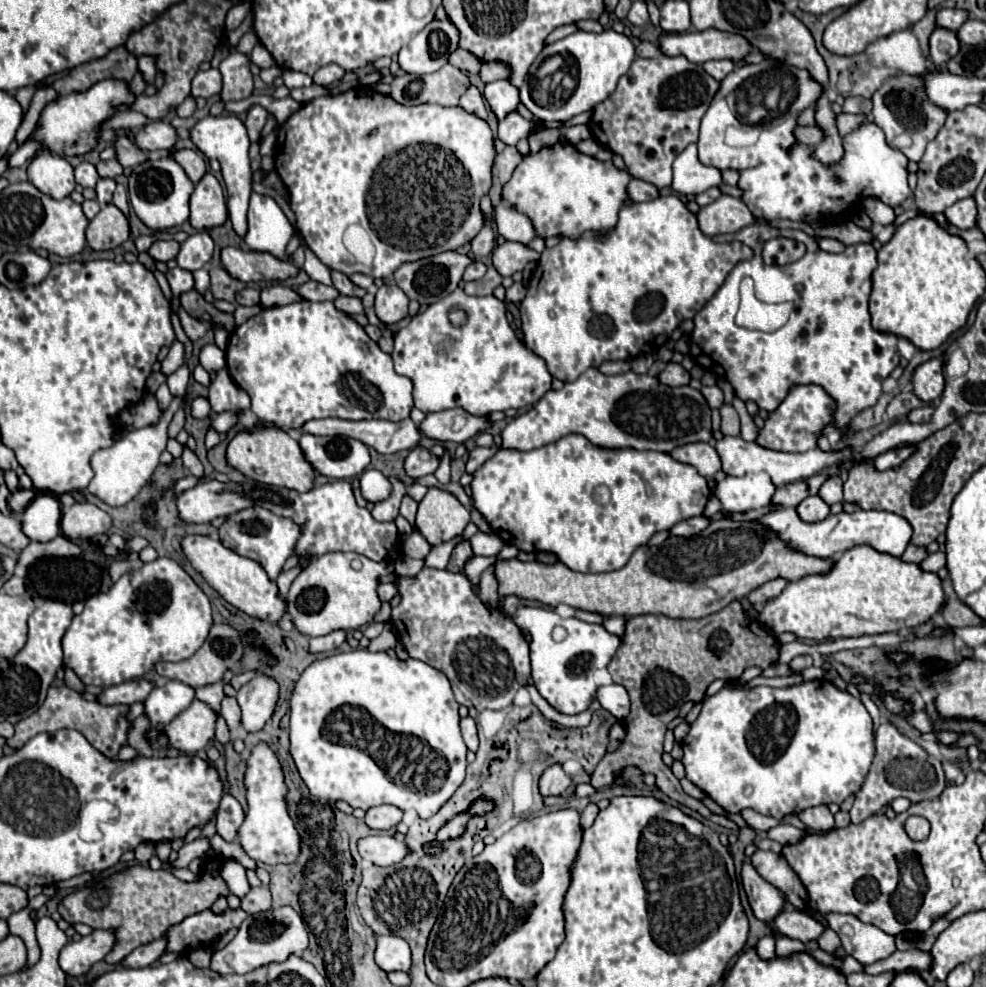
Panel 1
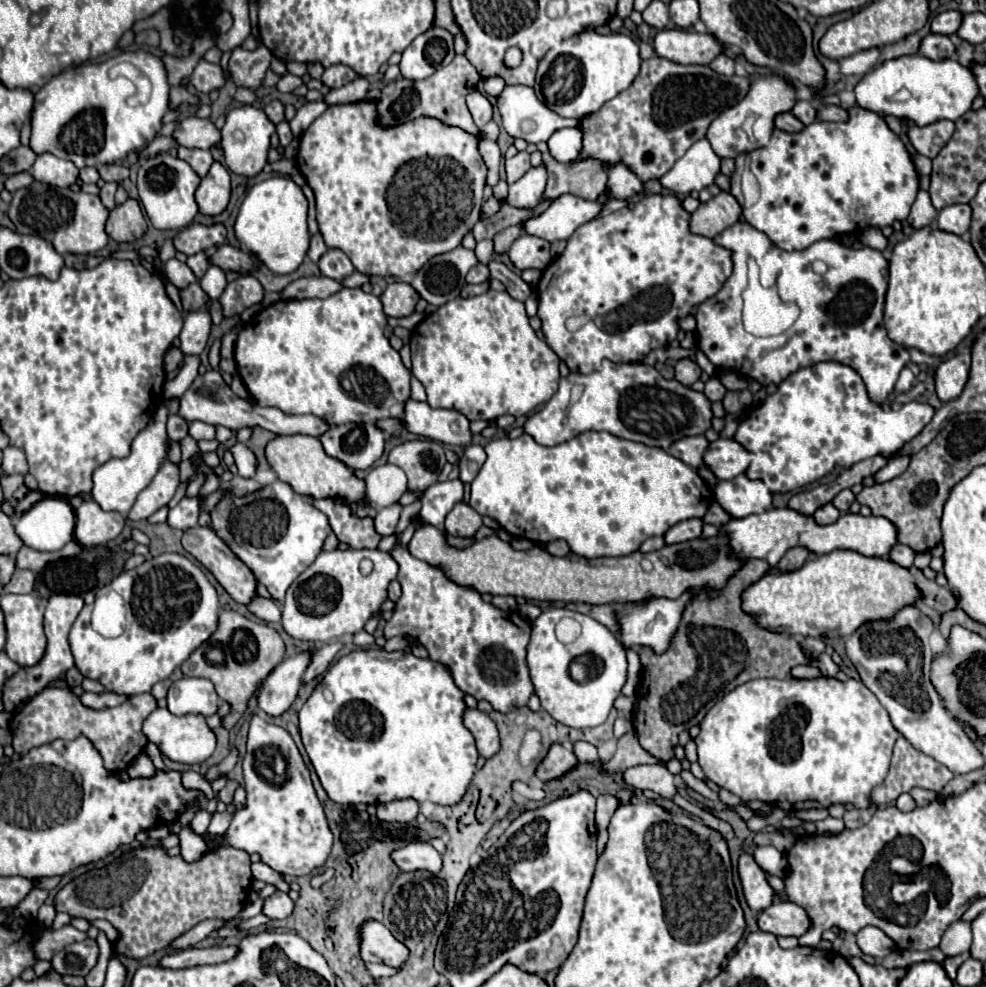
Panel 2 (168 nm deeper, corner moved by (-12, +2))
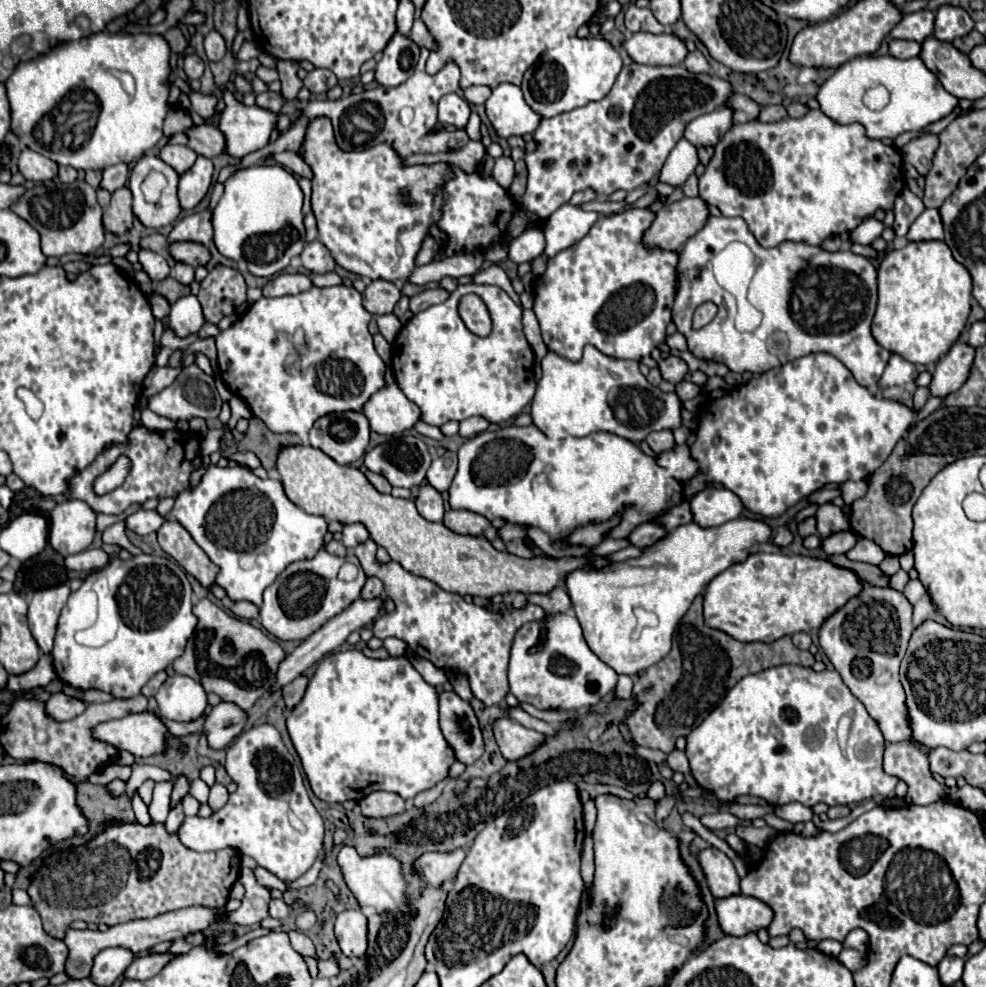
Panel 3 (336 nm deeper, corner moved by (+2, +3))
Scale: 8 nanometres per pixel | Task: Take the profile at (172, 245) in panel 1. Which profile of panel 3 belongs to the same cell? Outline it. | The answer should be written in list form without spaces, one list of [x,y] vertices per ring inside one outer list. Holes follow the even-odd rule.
[[[202,210],[182,218],[174,230],[170,232],[168,240],[182,240],[182,242],[198,242],[210,244],[212,242],[212,224],[210,224],[210,210]]]

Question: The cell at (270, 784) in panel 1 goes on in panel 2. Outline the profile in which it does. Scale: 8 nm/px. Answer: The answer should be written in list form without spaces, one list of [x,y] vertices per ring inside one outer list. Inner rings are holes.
[[[254,715],[250,721],[248,731],[248,747],[246,757],[242,761],[244,767],[244,789],[248,793],[246,797],[246,809],[236,811],[234,819],[230,823],[230,829],[224,837],[218,837],[210,849],[220,847],[224,841],[228,841],[236,849],[244,849],[246,853],[258,853],[260,859],[276,869],[282,875],[290,877],[302,877],[310,875],[314,869],[322,867],[326,863],[326,857],[332,847],[332,833],[328,829],[322,805],[316,797],[316,791],[310,781],[310,773],[302,761],[302,755],[298,753],[298,747],[294,745],[288,731],[284,731],[278,725],[266,723],[262,715]]]

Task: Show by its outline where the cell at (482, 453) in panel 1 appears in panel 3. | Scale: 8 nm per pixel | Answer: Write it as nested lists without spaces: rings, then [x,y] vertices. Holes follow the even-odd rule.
[[[446,452],[444,456],[434,458],[430,468],[428,468],[428,474],[426,474],[428,484],[432,488],[436,488],[438,492],[446,492],[450,488],[450,484],[452,484],[456,466],[458,466],[456,452]]]

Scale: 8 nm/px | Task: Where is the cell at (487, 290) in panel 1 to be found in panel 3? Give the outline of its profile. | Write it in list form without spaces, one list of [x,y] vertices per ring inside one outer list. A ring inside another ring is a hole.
[[[432,288],[432,290],[424,290],[416,296],[410,298],[410,312],[416,314],[420,310],[426,310],[428,306],[434,306],[434,304],[440,304],[442,300],[446,300],[446,296],[450,296],[446,290],[442,288]]]

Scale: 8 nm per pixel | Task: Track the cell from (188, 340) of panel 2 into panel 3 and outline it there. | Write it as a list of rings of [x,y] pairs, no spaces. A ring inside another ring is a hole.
[[[188,294],[188,296],[180,298],[176,304],[172,304],[172,312],[168,318],[170,318],[174,332],[178,332],[178,336],[182,336],[182,338],[196,334],[202,328],[202,324],[206,322],[200,302],[194,294]]]

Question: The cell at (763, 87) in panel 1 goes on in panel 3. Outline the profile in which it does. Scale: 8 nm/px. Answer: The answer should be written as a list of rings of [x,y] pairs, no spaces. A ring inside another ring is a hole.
[[[720,106],[714,112],[702,114],[694,118],[690,124],[686,124],[684,138],[694,146],[714,146],[722,138],[722,132],[730,128],[730,124],[730,110]]]

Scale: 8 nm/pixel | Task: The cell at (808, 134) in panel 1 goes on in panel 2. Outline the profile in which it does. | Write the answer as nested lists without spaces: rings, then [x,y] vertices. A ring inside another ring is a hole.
[[[782,113],[780,117],[776,117],[776,127],[782,129],[782,131],[786,131],[786,133],[798,133],[806,125],[800,119],[796,119],[792,113]]]

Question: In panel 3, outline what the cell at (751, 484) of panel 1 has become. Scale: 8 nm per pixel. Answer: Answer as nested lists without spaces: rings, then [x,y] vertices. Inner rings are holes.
[[[706,488],[690,500],[692,522],[702,528],[722,526],[742,514],[742,504],[726,488]]]

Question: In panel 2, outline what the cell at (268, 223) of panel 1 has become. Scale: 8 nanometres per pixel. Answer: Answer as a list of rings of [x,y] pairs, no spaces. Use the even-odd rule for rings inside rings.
[[[276,175],[256,183],[248,191],[246,199],[240,205],[234,231],[238,241],[250,253],[254,253],[268,269],[272,269],[278,275],[286,275],[298,269],[308,251],[310,235],[306,225],[306,211],[308,201],[302,189],[290,177]]]

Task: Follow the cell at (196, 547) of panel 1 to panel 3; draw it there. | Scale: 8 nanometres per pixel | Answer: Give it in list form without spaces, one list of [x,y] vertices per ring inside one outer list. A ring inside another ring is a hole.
[[[168,518],[160,528],[158,528],[158,544],[160,548],[170,554],[188,574],[192,574],[204,588],[214,584],[214,564],[210,564],[210,558],[198,548],[198,544],[192,540],[192,536],[186,532],[178,520]]]

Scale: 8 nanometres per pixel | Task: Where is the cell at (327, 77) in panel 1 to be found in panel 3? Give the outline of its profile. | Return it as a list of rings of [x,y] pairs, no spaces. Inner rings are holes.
[[[314,68],[312,72],[306,74],[304,78],[304,86],[312,92],[312,94],[326,94],[330,88],[336,86],[336,76],[330,70],[324,68]]]

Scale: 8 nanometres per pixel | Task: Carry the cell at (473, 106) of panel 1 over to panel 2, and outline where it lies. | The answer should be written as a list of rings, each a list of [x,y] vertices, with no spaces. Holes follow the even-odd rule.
[[[470,89],[468,97],[466,97],[466,103],[468,103],[468,109],[472,113],[474,123],[482,129],[492,119],[492,103],[478,89]]]

